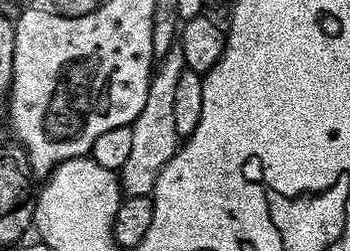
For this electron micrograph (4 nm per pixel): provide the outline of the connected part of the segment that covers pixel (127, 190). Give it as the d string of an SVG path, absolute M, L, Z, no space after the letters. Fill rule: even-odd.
M176 42L157 64L151 84L148 87L146 102L138 117L130 125L133 134L133 147L130 158L120 167L118 181L125 196L149 195L159 182L161 169L175 158L180 145L180 136L175 128L174 100L178 78L186 70L182 47Z

